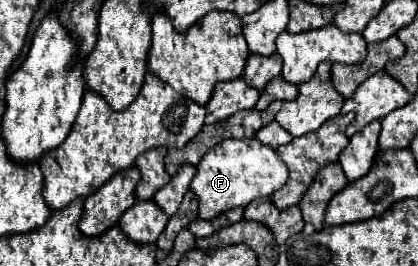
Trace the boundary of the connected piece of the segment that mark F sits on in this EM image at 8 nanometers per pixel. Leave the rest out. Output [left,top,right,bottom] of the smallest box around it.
[191,138,289,220]

